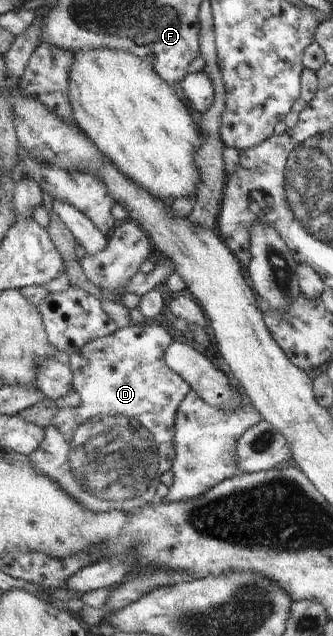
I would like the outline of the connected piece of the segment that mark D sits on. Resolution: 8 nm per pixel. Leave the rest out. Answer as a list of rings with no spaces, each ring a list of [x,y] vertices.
[[[137,324],[127,326],[115,331],[112,335],[100,338],[86,344],[81,350],[69,356],[68,366],[73,371],[73,388],[79,396],[83,397],[81,406],[60,408],[55,415],[54,423],[45,429],[45,440],[42,445],[29,457],[34,467],[49,475],[58,482],[77,502],[85,505],[96,513],[104,513],[117,509],[118,511],[133,512],[149,503],[158,502],[157,486],[161,486],[161,478],[172,470],[177,458],[175,433],[176,414],[179,412],[180,404],[185,400],[192,386],[176,371],[171,370],[165,360],[166,349],[173,344],[173,336],[168,332],[168,327],[161,324],[146,325]]]

